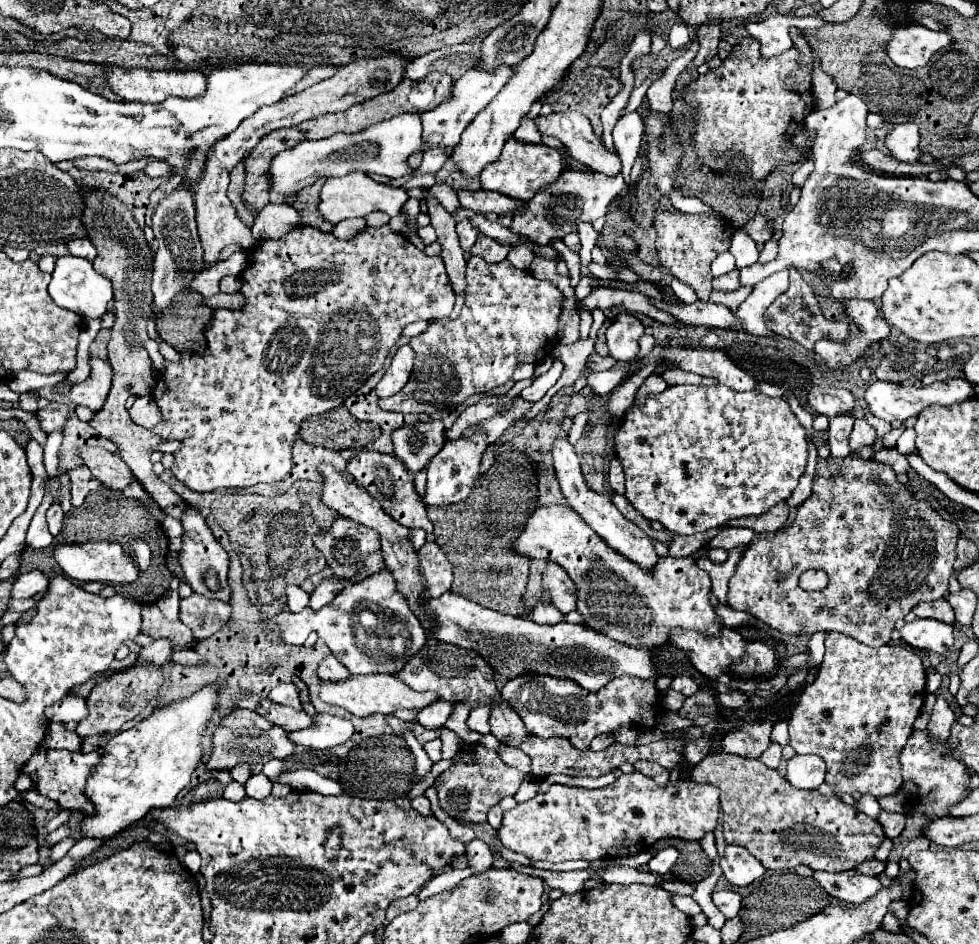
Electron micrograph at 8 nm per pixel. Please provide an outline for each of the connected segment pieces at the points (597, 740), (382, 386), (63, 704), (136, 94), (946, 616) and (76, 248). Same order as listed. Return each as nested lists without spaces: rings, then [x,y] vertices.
[[[605,733],[605,734],[596,736],[592,740],[590,744],[590,748],[593,751],[600,751],[609,747],[612,743],[614,743],[614,741],[615,739],[614,739],[613,733]]]
[[[404,345],[404,347],[400,347],[396,351],[388,371],[384,373],[384,377],[376,385],[376,395],[378,397],[392,397],[392,395],[396,395],[408,383],[412,367],[414,367],[414,351],[408,345]]]
[[[66,695],[64,699],[56,701],[54,705],[50,705],[46,709],[46,719],[48,721],[62,721],[62,723],[68,723],[68,721],[82,721],[88,717],[88,707],[86,707],[86,701],[80,699],[78,695]]]
[[[110,65],[106,67],[106,83],[108,87],[120,95],[124,101],[142,101],[142,103],[158,103],[168,95],[176,97],[196,97],[204,93],[206,77],[198,71],[152,71],[152,69],[124,69]]]
[[[944,597],[938,599],[938,601],[932,601],[932,603],[920,603],[912,611],[918,617],[924,617],[924,619],[936,619],[936,621],[942,621],[942,623],[948,623],[948,625],[956,623],[954,609],[950,607],[950,603]]]
[[[82,237],[82,239],[70,239],[70,241],[66,243],[66,247],[68,247],[68,251],[70,251],[72,255],[84,257],[84,259],[88,259],[88,261],[94,261],[94,257],[96,257],[96,249],[94,249],[94,245],[90,243],[90,239],[86,239],[86,237]]]

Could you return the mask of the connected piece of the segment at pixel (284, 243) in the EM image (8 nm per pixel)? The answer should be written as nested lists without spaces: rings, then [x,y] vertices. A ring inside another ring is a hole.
[[[382,225],[376,229],[366,227],[364,231],[360,231],[356,237],[352,237],[348,241],[336,239],[332,233],[322,233],[316,227],[296,227],[282,239],[264,239],[252,249],[246,269],[240,275],[240,281],[242,281],[240,293],[246,299],[244,305],[238,311],[216,309],[210,325],[204,329],[208,349],[204,349],[204,353],[184,351],[184,353],[180,353],[182,359],[178,363],[166,361],[164,367],[160,369],[162,379],[156,381],[156,387],[152,391],[152,397],[162,413],[162,419],[152,429],[152,433],[162,439],[176,439],[182,443],[182,447],[178,451],[174,451],[174,465],[170,471],[178,481],[182,481],[190,491],[196,491],[196,493],[208,493],[208,491],[226,489],[226,487],[242,489],[242,487],[250,487],[256,483],[280,481],[292,467],[290,465],[292,463],[290,449],[298,435],[300,421],[304,421],[306,417],[322,415],[326,411],[340,407],[346,401],[346,397],[356,393],[366,383],[368,377],[372,377],[378,369],[384,367],[384,361],[386,361],[390,349],[396,345],[396,341],[400,339],[406,325],[420,321],[420,319],[424,319],[424,321],[446,319],[452,313],[454,297],[456,297],[452,291],[452,285],[450,285],[450,279],[446,275],[442,257],[428,257],[424,251],[416,249],[400,233],[394,233],[388,225]]]

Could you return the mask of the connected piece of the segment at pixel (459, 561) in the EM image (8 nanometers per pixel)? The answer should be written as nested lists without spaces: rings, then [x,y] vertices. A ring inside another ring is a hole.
[[[518,451],[506,453],[496,461],[490,471],[484,475],[484,481],[480,487],[466,497],[466,501],[454,503],[454,505],[442,505],[442,507],[430,507],[428,517],[434,525],[434,535],[438,547],[446,553],[446,557],[452,563],[454,571],[454,583],[452,583],[452,593],[462,595],[470,601],[476,601],[478,605],[484,605],[488,609],[494,609],[502,615],[514,615],[514,617],[528,617],[528,609],[522,605],[522,597],[526,593],[526,583],[528,583],[528,557],[516,555],[510,549],[510,543],[522,533],[528,517],[534,513],[538,499],[538,479],[534,467],[528,463],[528,457]]]

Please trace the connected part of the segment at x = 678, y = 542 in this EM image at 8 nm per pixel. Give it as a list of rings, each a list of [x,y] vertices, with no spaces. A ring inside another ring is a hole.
[[[710,529],[706,533],[696,533],[696,535],[674,535],[672,543],[668,545],[670,557],[690,557],[704,545],[706,539],[716,537],[716,533],[720,533],[720,529]]]

